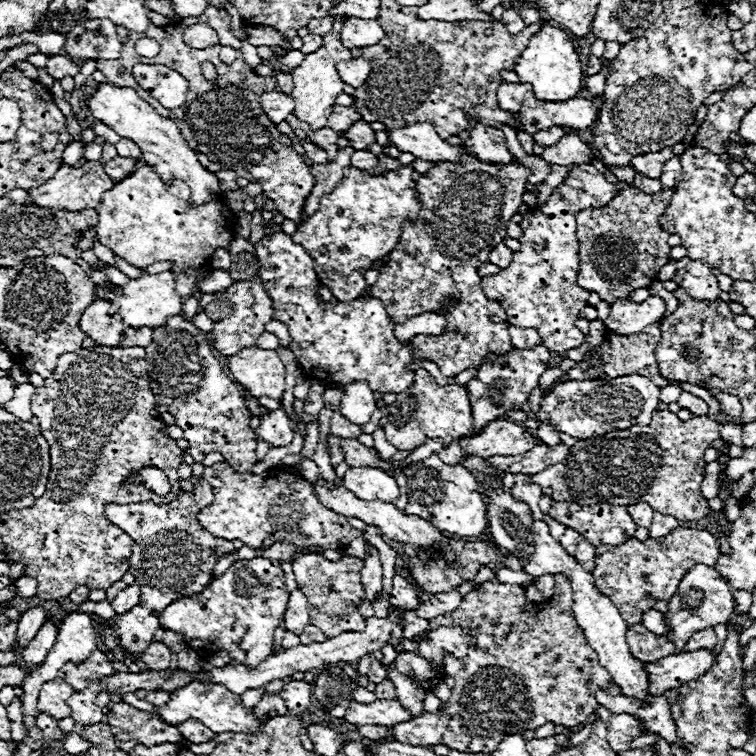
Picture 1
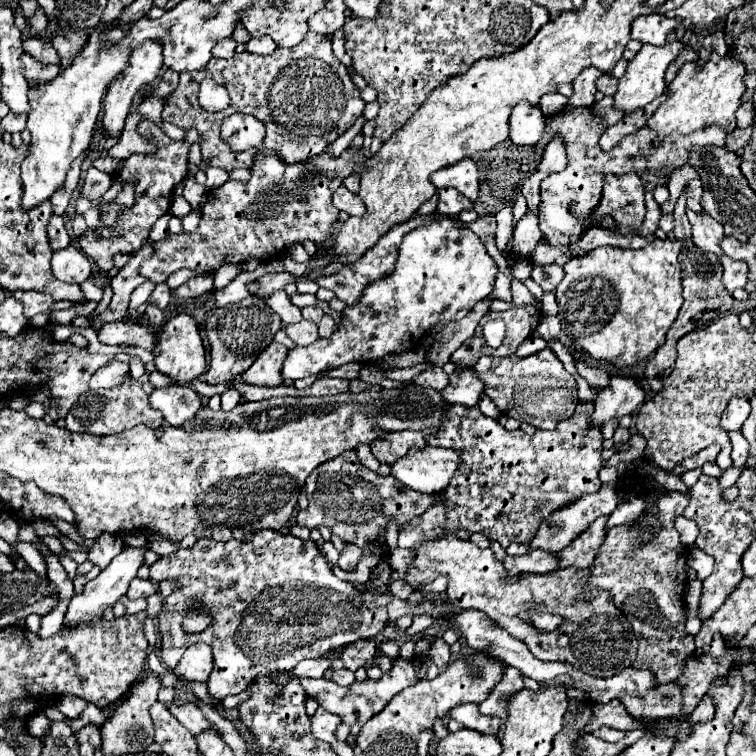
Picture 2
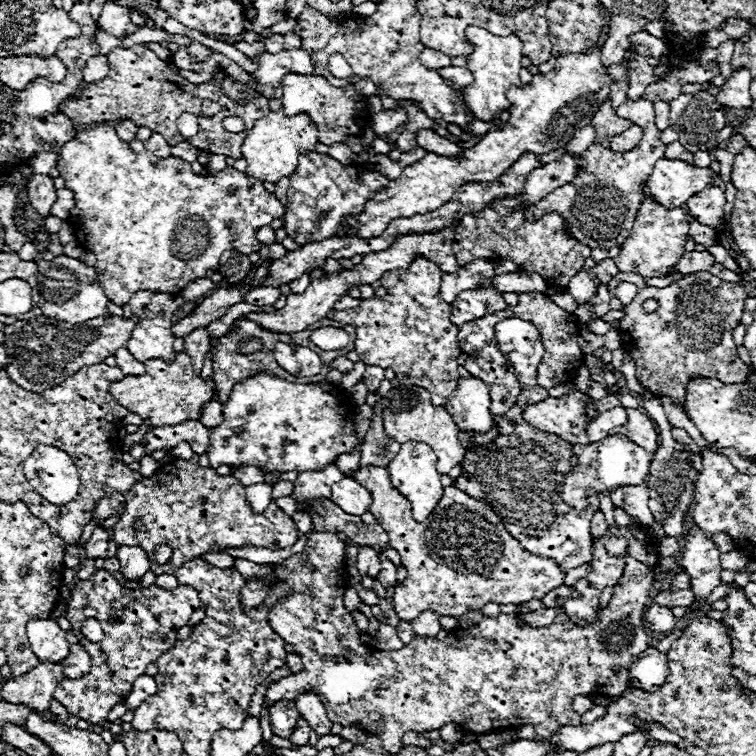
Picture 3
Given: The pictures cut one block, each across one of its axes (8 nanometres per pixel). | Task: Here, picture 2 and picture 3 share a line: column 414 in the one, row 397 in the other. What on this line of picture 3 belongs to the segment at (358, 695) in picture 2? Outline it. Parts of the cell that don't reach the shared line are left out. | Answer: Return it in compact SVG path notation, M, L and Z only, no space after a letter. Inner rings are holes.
M618 272L610 282L612 282L612 286L608 284L608 290L610 290L612 310L624 310L624 318L618 322L618 332L622 336L622 348L632 356L634 366L636 366L636 378L640 380L640 384L648 392L652 392L658 398L670 396L682 404L684 402L684 388L686 388L686 382L690 380L692 374L718 378L724 384L746 382L748 366L738 358L736 344L732 340L732 330L740 324L740 316L744 312L744 300L748 298L742 282L724 282L718 276L712 276L710 272L688 274L688 276L672 282L666 288L648 286L642 276L626 274L626 272ZM622 280L634 282L638 286L638 296L628 306L622 306L620 300L614 296L614 288ZM648 298L656 298L660 302L660 308L656 310L656 314L648 314L642 310L642 302Z

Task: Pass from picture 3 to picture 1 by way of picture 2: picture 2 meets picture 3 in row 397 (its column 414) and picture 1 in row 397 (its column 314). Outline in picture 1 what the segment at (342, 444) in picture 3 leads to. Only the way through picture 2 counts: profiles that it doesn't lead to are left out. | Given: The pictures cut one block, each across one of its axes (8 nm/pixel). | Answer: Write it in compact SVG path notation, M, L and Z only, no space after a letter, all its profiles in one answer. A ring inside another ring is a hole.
M352 382L344 386L344 394L340 400L340 414L352 424L366 424L376 408L374 392L364 382Z

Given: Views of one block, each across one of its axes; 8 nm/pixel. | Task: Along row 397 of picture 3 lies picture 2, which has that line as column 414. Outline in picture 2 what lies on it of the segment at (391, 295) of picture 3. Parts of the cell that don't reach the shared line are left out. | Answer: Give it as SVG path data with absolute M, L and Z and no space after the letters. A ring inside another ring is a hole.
M388 432L388 436L384 436L384 440L376 440L376 444L372 444L372 454L380 460L380 462L388 462L392 464L392 460L398 460L400 456L408 454L412 448L424 448L424 436L422 432Z

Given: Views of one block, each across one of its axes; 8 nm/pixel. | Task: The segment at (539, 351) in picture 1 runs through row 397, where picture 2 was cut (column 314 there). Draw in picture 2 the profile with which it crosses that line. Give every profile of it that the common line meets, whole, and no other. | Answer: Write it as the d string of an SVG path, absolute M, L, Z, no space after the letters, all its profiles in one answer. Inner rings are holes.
M344 452L342 456L320 464L320 468L316 468L316 472L312 472L306 480L306 494L310 504L306 510L298 512L298 526L306 526L310 530L326 526L332 534L340 536L344 542L360 546L362 550L366 546L374 546L376 542L386 546L388 522L394 520L400 528L404 528L404 524L418 514L424 514L440 500L440 494L428 496L422 492L412 492L412 488L404 488L404 484L400 484L394 476L370 472L360 462L356 452Z

